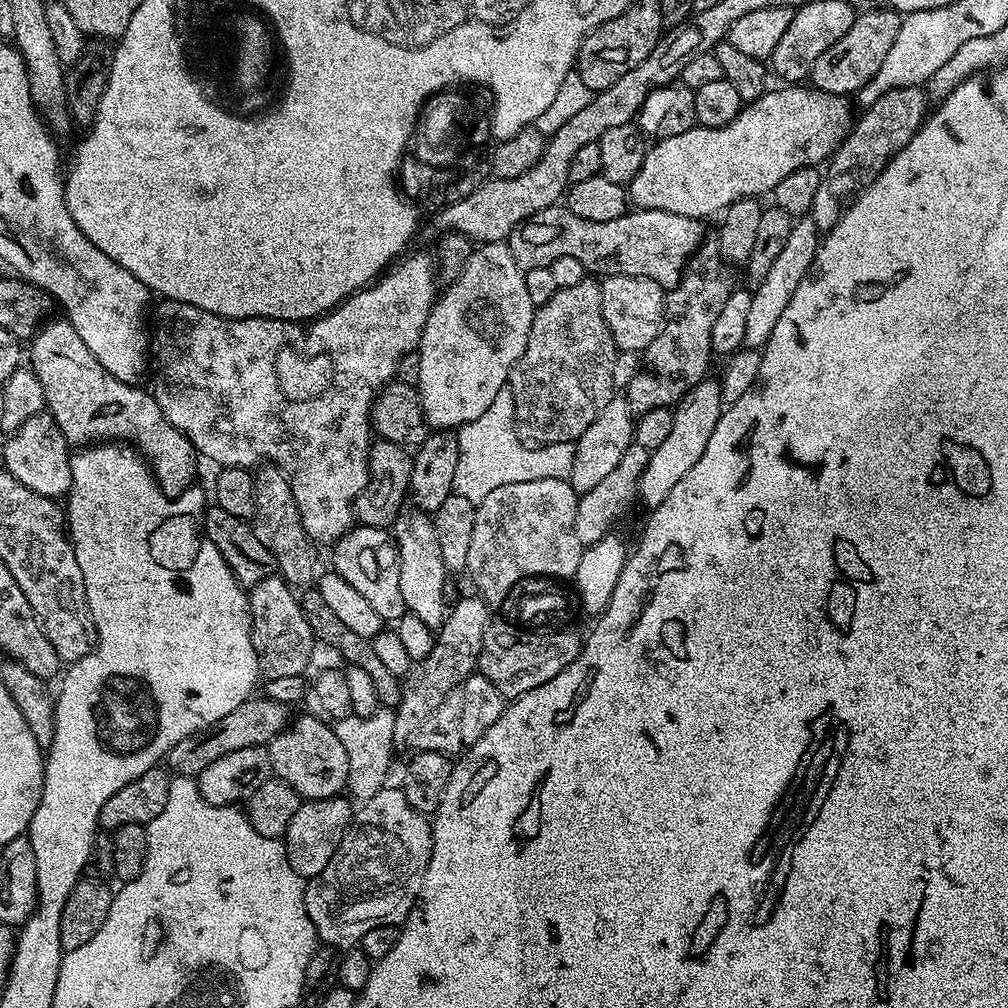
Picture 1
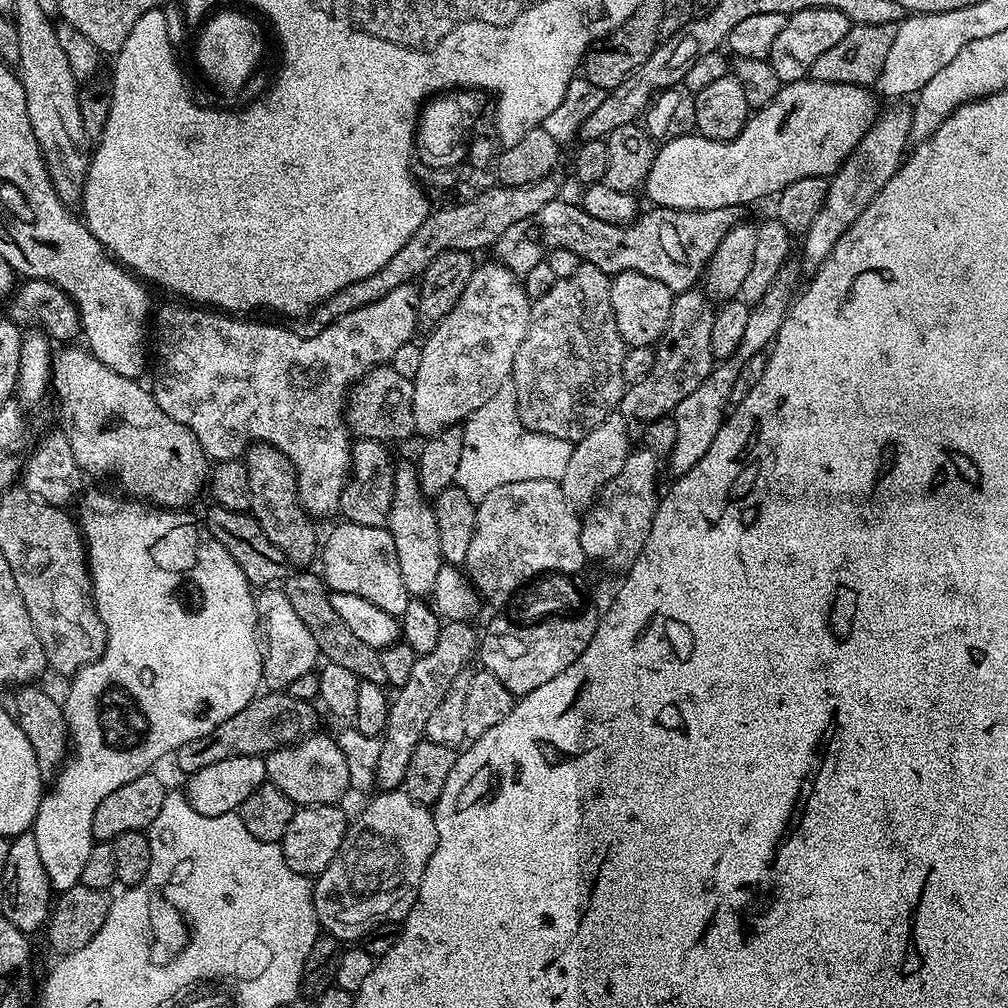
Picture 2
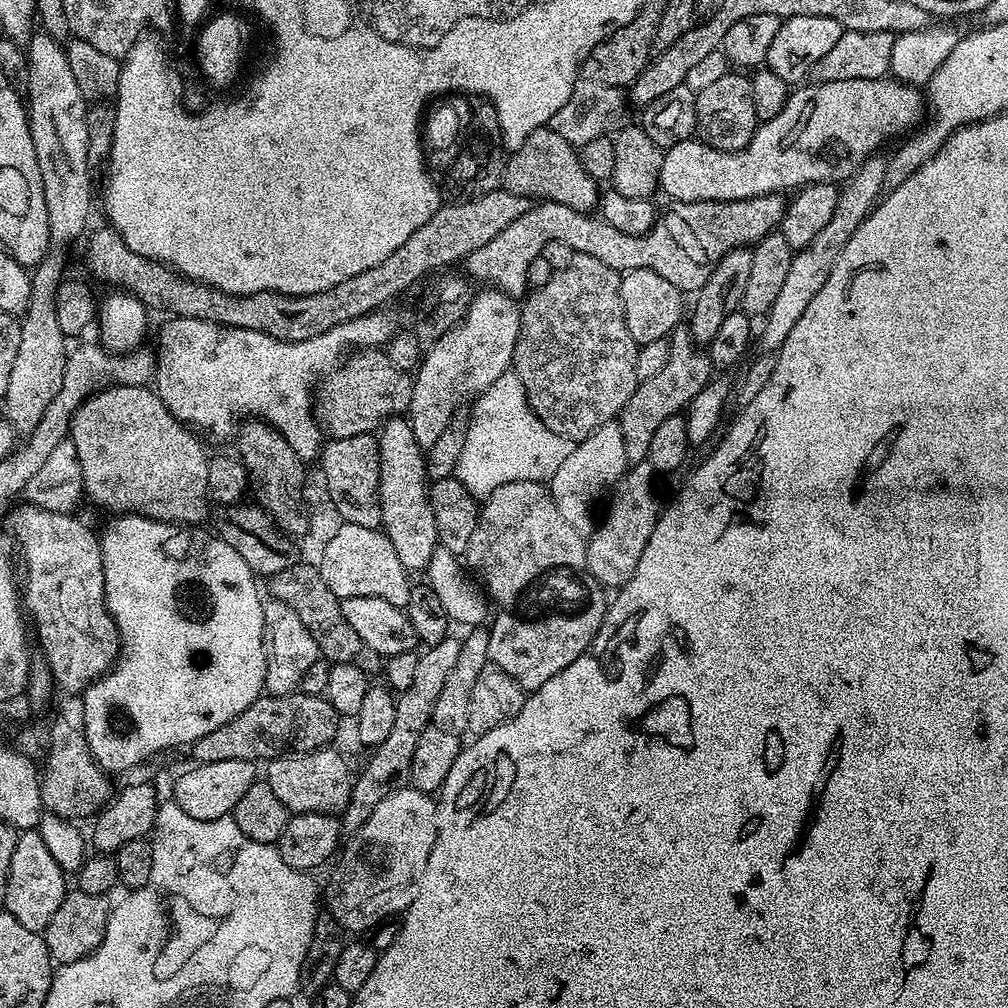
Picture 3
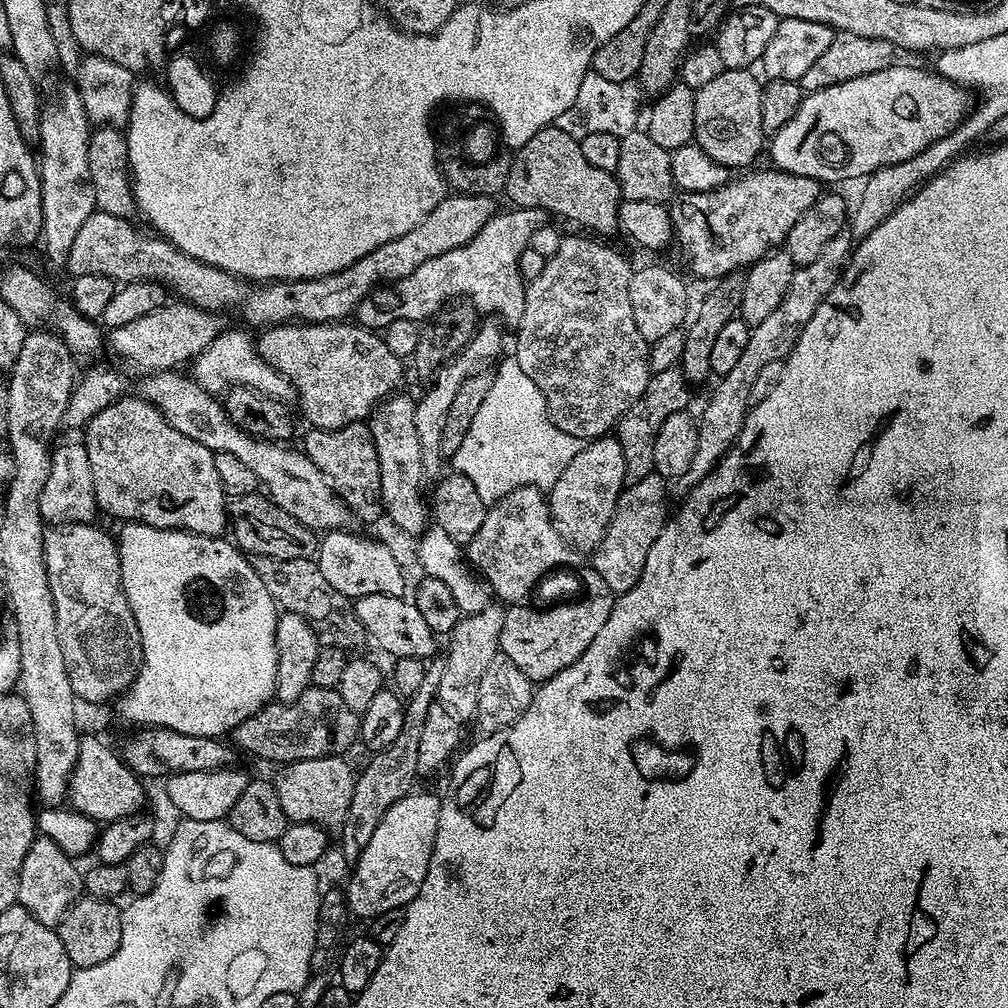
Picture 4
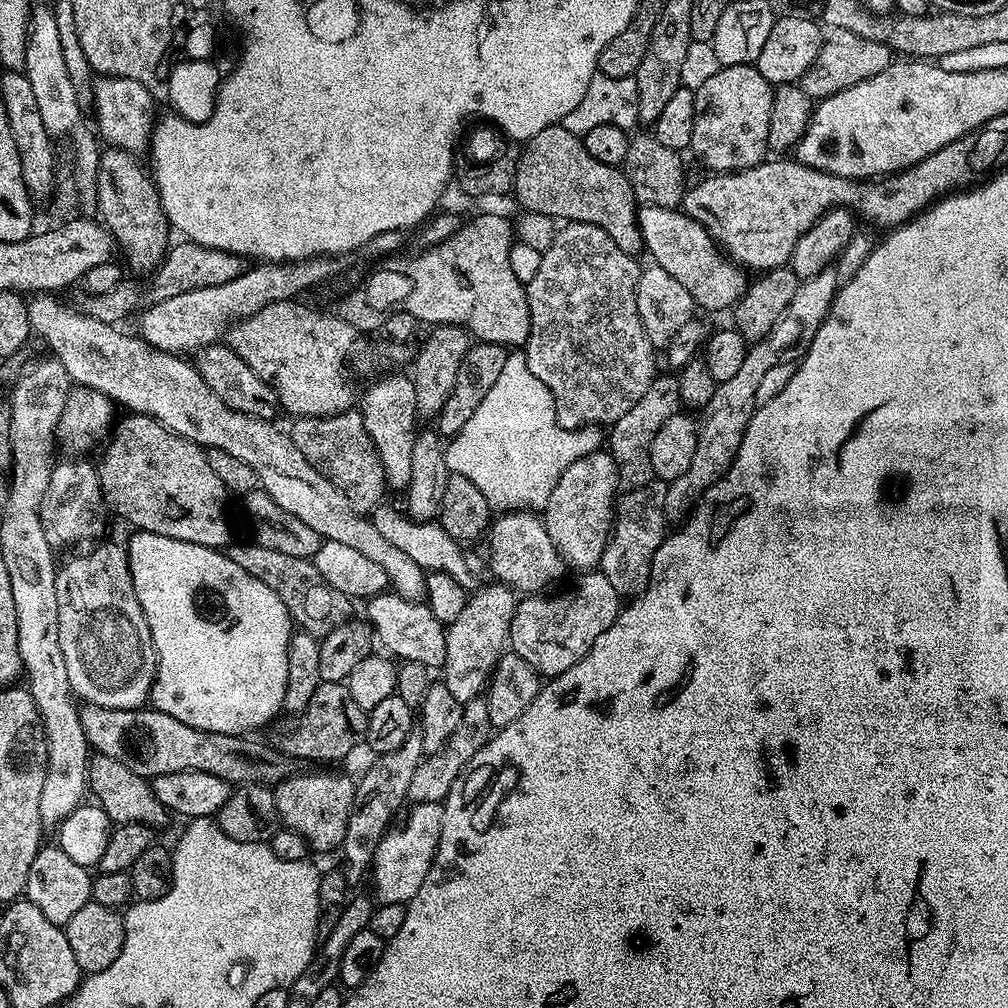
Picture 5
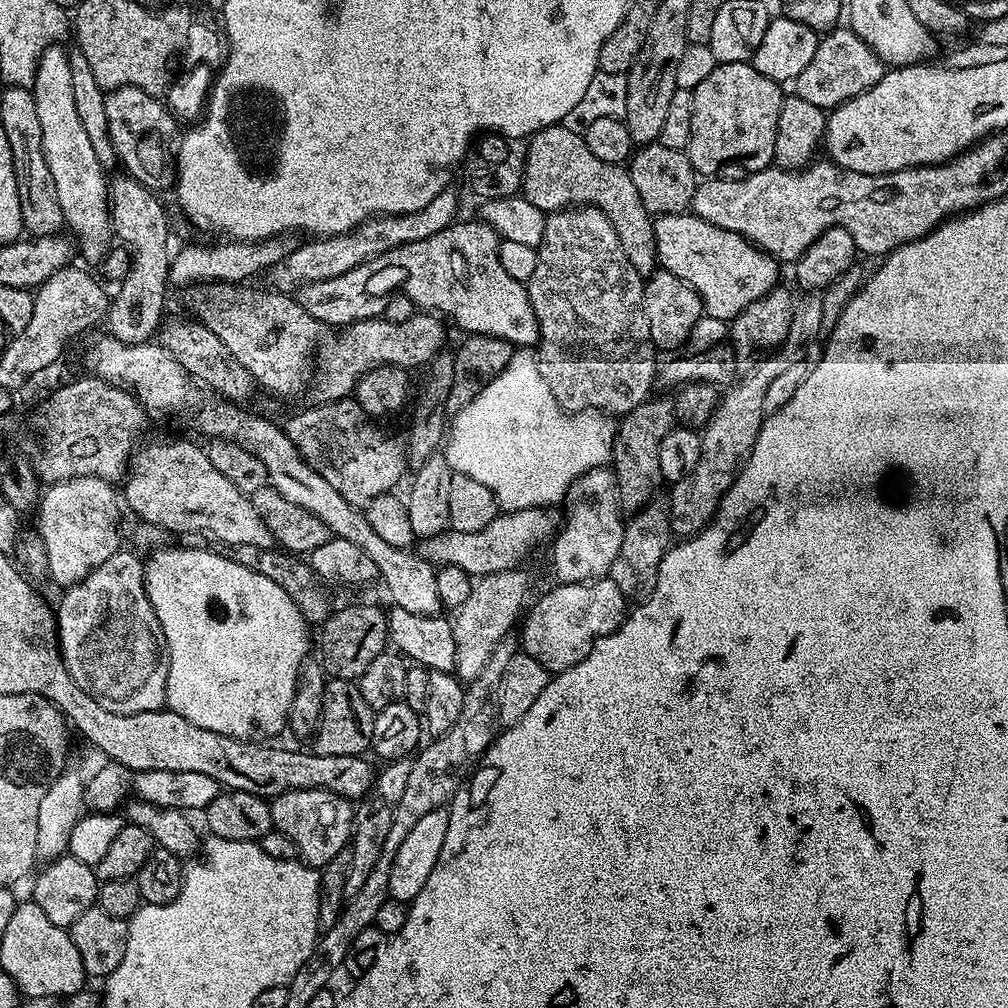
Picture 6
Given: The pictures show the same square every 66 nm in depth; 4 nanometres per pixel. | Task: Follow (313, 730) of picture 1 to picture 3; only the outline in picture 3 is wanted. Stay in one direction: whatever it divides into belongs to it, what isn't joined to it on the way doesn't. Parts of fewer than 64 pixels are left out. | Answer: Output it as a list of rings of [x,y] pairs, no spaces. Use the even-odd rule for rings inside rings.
[[[329,746],[313,752],[297,752],[286,756],[278,756],[274,760],[267,761],[268,776],[266,776],[266,783],[270,786],[270,790],[274,790],[278,802],[282,802],[282,806],[288,808],[289,813],[317,812],[327,816],[336,816],[343,813],[344,807],[347,806],[352,797],[354,772],[348,769],[347,762],[334,749],[335,747]]]

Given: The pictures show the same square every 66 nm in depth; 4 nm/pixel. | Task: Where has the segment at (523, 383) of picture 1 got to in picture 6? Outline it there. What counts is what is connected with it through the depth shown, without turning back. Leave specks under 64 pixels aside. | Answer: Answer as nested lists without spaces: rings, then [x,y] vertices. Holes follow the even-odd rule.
[[[573,206],[562,208],[559,212],[545,215],[544,229],[542,230],[542,242],[536,249],[536,265],[534,274],[526,282],[530,306],[538,318],[540,327],[540,338],[535,345],[534,351],[538,370],[542,378],[546,378],[546,386],[550,386],[550,394],[560,403],[560,407],[566,412],[606,412],[609,414],[623,414],[634,410],[644,400],[649,399],[652,388],[652,380],[658,376],[658,349],[650,338],[650,326],[646,322],[646,310],[644,309],[644,282],[645,277],[641,276],[634,266],[630,266],[630,258],[626,258],[626,250],[622,250],[622,242],[618,242],[618,234],[606,218],[601,208],[590,208],[587,206]]]

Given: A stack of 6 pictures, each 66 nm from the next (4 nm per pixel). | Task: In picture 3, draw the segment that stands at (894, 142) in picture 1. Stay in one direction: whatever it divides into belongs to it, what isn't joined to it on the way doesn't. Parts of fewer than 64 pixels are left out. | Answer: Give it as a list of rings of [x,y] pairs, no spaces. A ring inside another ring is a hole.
[[[876,154],[869,156],[853,176],[843,181],[838,194],[838,206],[834,206],[834,218],[830,218],[826,228],[820,230],[809,245],[793,255],[790,271],[786,274],[786,282],[782,290],[778,290],[778,298],[774,298],[774,306],[766,313],[766,319],[763,321],[764,329],[761,332],[759,329],[758,344],[760,340],[761,346],[764,347],[761,349],[776,350],[786,342],[790,330],[794,330],[795,324],[798,323],[798,318],[802,318],[802,310],[810,306],[814,294],[818,294],[818,290],[822,290],[822,285],[826,283],[826,278],[830,278],[830,270],[834,270],[834,262],[838,262],[842,246],[850,242],[854,230],[858,230],[860,223],[867,218],[868,213],[881,199],[886,188],[884,179],[888,161],[884,158],[879,160],[880,158]]]

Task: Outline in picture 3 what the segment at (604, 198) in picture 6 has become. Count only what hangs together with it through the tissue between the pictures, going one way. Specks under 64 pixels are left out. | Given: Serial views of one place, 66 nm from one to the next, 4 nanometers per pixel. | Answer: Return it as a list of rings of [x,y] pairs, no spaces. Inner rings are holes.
[[[547,125],[534,130],[518,150],[509,153],[504,163],[502,188],[515,196],[527,196],[532,202],[549,200],[587,213],[599,205],[602,195],[598,181],[582,170],[579,151]]]

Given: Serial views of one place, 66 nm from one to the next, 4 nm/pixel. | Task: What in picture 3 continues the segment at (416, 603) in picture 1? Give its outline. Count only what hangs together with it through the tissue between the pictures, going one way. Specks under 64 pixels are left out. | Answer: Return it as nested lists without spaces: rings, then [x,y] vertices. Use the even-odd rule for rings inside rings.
[[[393,416],[378,432],[380,445],[380,522],[382,531],[394,542],[398,558],[409,573],[423,573],[438,547],[438,530],[430,506],[428,466],[414,430],[404,416]]]

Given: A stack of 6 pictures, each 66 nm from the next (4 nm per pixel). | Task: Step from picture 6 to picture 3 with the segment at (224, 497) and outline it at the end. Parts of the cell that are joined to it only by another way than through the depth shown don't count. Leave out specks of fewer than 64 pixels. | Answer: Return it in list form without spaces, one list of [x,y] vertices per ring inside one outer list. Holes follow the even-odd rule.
[[[117,383],[101,387],[82,401],[71,421],[70,439],[74,442],[74,450],[78,450],[87,499],[92,499],[100,508],[109,508],[112,514],[149,516],[167,524],[199,525],[200,519],[204,515],[205,519],[210,512],[206,478],[210,456],[204,453],[195,434],[185,421],[166,407],[151,387]]]

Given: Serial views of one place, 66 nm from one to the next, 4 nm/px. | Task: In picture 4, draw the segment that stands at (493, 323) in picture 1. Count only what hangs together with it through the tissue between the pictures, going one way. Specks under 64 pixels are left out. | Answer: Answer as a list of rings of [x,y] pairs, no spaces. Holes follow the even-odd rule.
[[[481,323],[469,344],[465,346],[459,355],[454,356],[432,376],[428,384],[430,386],[424,392],[424,397],[419,397],[416,400],[414,426],[418,429],[418,442],[422,445],[425,477],[436,478],[441,475],[440,443],[442,442],[442,434],[446,430],[446,413],[450,411],[450,406],[454,402],[454,394],[458,394],[458,386],[462,386],[462,382],[467,376],[473,376],[476,372],[485,371],[493,362],[499,361],[501,356],[499,330],[492,324]]]

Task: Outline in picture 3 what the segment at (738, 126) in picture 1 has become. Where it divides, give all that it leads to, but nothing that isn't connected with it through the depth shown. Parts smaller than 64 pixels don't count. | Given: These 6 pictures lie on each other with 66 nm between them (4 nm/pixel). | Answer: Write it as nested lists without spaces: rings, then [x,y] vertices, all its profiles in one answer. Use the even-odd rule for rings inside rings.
[[[895,78],[825,84],[812,82],[809,85],[809,88],[800,86],[789,91],[786,106],[782,106],[774,118],[763,121],[740,152],[711,148],[699,138],[683,140],[667,149],[662,162],[659,191],[665,192],[672,202],[710,202],[741,200],[765,196],[770,192],[780,194],[785,191],[783,188],[799,190],[807,184],[843,182],[853,176],[869,156],[879,153],[879,148],[891,136],[903,137],[911,133],[926,116],[926,100],[921,89]]]

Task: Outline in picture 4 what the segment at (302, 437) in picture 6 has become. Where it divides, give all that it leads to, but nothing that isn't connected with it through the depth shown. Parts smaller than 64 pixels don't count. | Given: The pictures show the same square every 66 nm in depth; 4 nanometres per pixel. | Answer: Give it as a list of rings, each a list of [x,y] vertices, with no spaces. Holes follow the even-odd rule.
[[[367,423],[347,424],[334,430],[312,428],[304,436],[302,451],[318,466],[320,473],[326,477],[336,495],[346,502],[357,517],[372,524],[381,519],[380,471],[378,470],[378,450],[374,450],[374,438]]]

